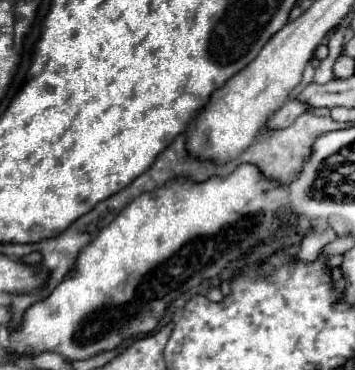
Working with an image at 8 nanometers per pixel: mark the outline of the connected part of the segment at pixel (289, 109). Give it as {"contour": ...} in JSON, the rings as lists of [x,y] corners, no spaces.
{"contour":[[[291,99],[289,103],[285,103],[269,121],[267,121],[267,129],[283,129],[289,127],[307,107],[295,99]]]}

